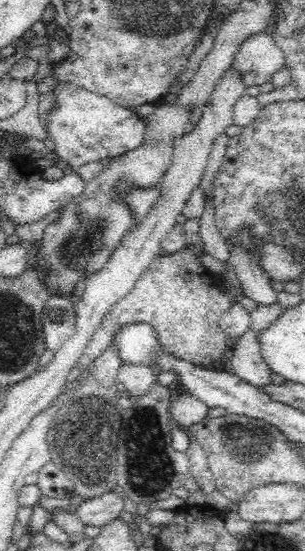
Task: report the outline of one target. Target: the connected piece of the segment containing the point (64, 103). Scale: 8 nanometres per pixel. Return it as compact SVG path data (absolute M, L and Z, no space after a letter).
M66 82L54 83L53 94L54 102L45 119L44 128L55 143L54 152L73 170L87 162L122 155L143 142L145 123L131 109L117 106L105 96Z

